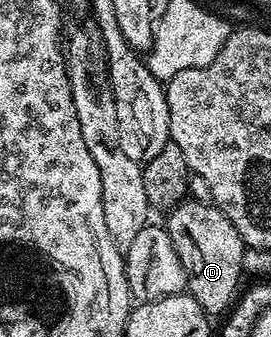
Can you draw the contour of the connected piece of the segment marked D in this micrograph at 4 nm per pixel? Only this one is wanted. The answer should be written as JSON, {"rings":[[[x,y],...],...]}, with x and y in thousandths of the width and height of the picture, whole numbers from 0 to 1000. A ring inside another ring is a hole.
{"rings":[[[675,593],[609,638],[605,668],[635,700],[649,748],[679,783],[686,861],[764,938],[830,935],[860,911],[882,869],[878,834],[900,825],[893,763],[908,745],[886,688],[827,641],[827,629],[771,596]]]}

